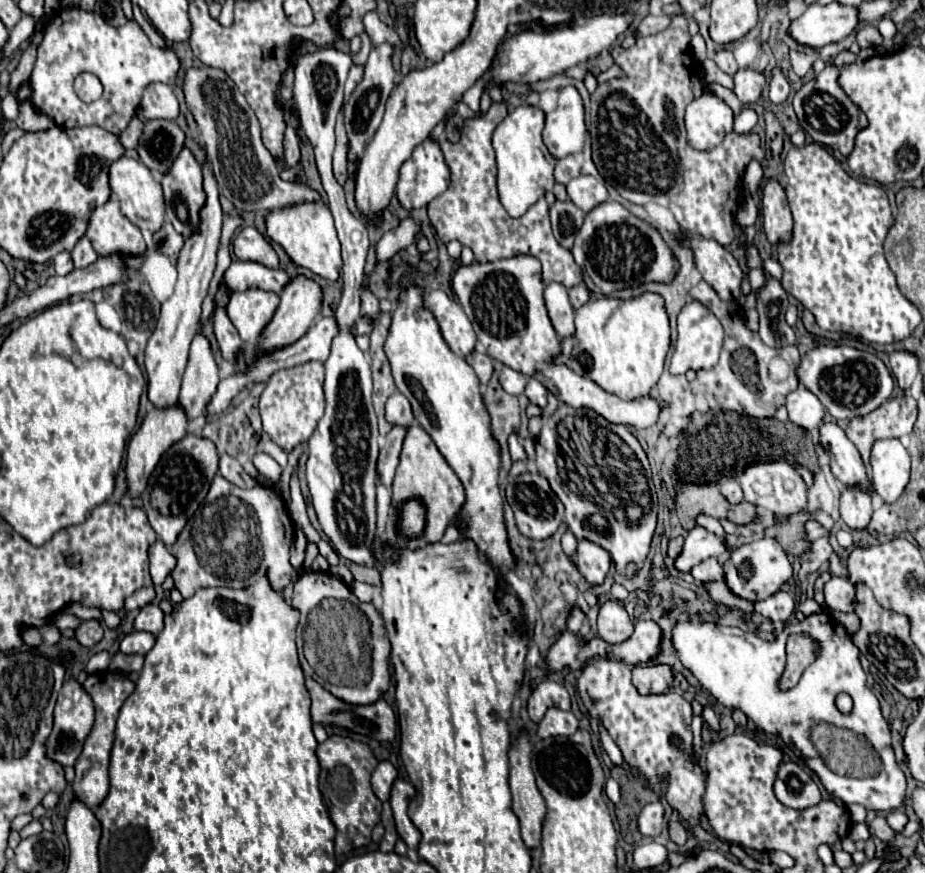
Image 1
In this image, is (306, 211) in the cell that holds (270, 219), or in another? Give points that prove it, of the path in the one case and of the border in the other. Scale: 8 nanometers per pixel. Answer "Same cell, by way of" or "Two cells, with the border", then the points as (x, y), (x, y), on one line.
Same cell, by way of (288, 214)

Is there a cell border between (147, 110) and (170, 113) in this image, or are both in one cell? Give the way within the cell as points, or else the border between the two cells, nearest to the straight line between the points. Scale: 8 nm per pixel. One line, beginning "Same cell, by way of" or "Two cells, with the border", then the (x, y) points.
Same cell, by way of (159, 112)

